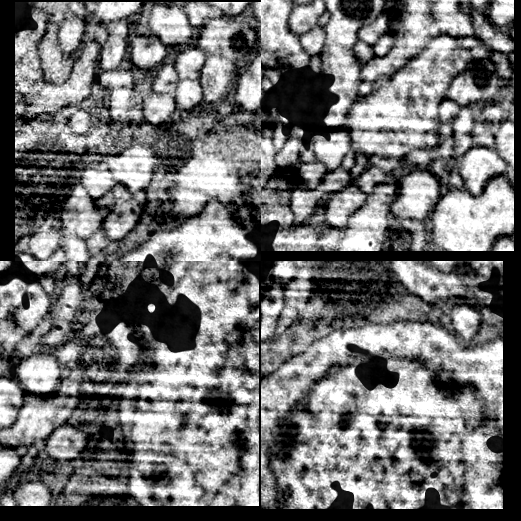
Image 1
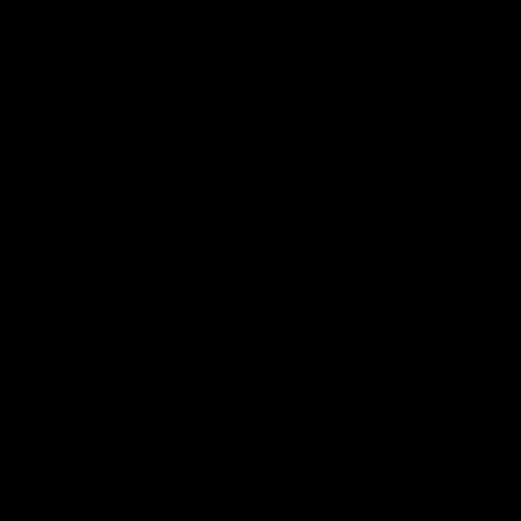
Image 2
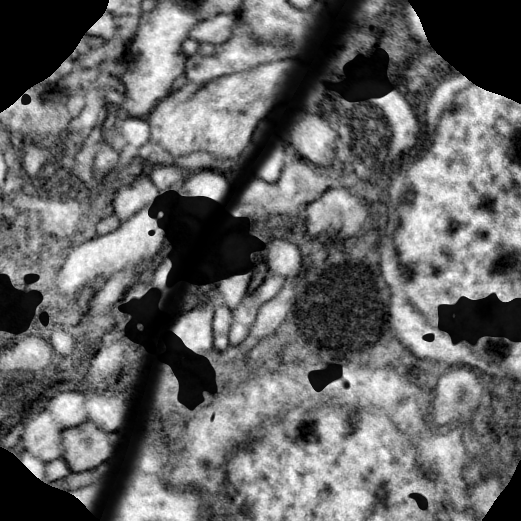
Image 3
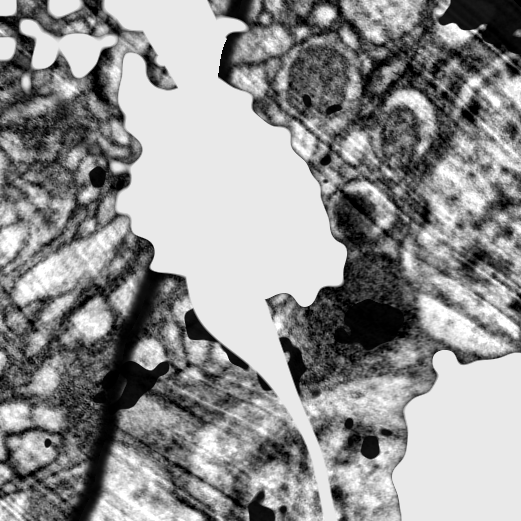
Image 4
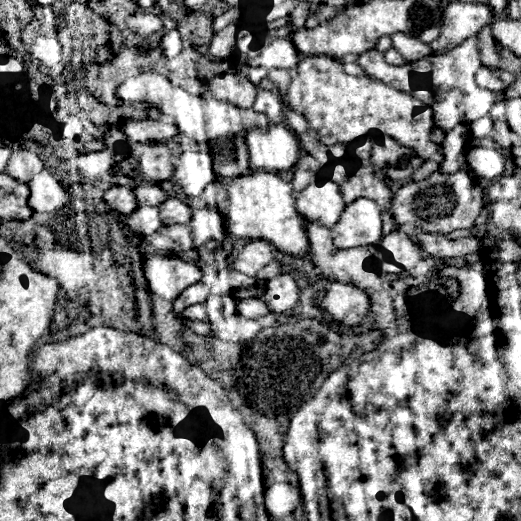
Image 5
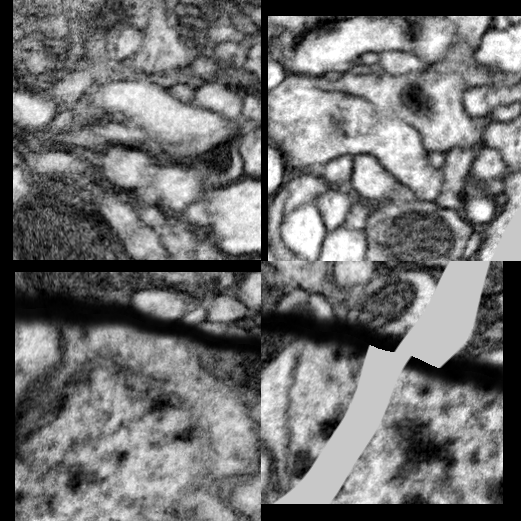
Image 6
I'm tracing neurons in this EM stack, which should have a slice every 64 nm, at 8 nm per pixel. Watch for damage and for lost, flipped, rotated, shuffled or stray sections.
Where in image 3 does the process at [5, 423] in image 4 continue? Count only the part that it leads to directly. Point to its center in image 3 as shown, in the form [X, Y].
[68, 407]

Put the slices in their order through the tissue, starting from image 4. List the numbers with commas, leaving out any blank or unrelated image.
4, 6, 3, 5, 1

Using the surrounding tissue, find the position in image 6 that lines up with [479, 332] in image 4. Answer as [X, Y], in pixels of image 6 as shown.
[276, 416]

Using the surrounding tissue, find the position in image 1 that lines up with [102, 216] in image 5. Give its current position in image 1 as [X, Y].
[172, 130]

